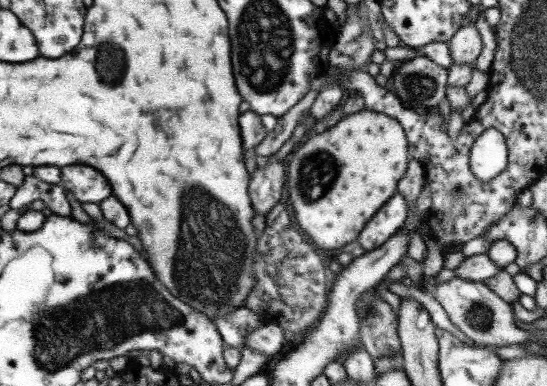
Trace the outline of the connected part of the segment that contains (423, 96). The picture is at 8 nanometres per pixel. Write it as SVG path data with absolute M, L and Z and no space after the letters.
M418 54L411 60L403 61L400 69L393 76L394 91L403 98L404 105L418 110L422 114L429 113L440 105L440 101L447 97L447 83L450 70L446 67L437 65L432 58Z

